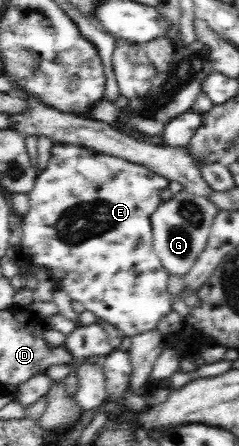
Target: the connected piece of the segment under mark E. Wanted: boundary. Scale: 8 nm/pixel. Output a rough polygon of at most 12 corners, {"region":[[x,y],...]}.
{"region":[[54,142],[24,259],[132,337],[172,311],[169,179]]}

